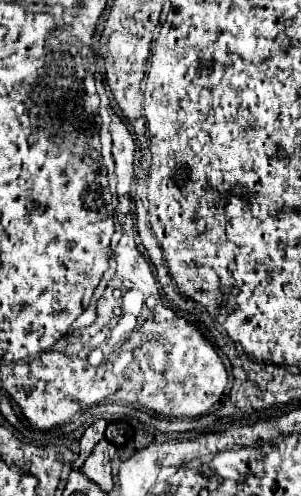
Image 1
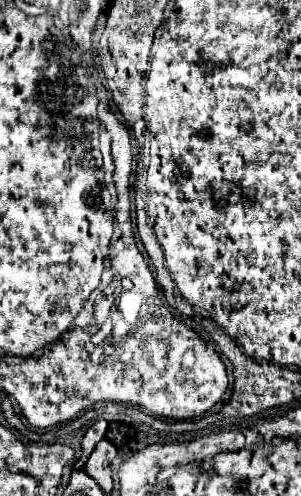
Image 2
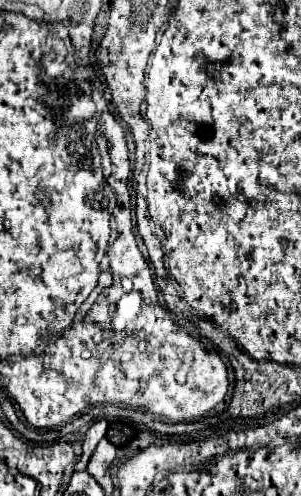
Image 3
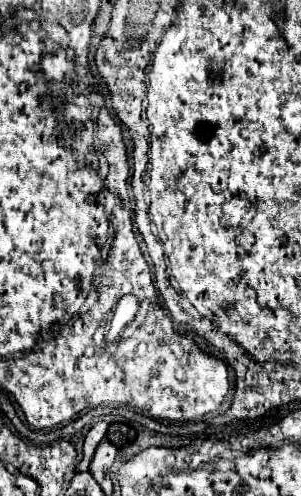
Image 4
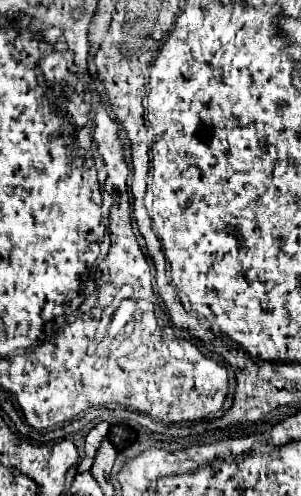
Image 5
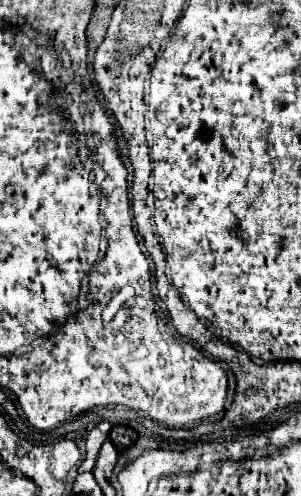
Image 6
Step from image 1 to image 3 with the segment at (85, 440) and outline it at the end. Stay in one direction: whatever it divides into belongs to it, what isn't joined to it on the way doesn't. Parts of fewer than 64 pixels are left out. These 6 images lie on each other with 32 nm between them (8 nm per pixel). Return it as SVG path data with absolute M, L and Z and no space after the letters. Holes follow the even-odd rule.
M100 420L100 422L96 422L96 424L92 424L92 428L88 430L88 434L86 434L86 438L84 438L84 452L82 452L82 458L80 458L80 462L76 464L76 470L86 470L86 466L88 466L88 460L90 460L90 456L92 456L92 452L94 452L94 448L98 446L98 442L104 438L104 434L106 434L106 428L108 428L108 422L106 420Z

